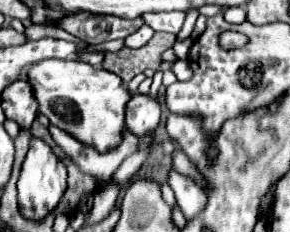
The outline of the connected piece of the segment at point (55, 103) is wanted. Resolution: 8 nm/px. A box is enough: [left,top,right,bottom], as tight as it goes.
[27,60,131,152]

